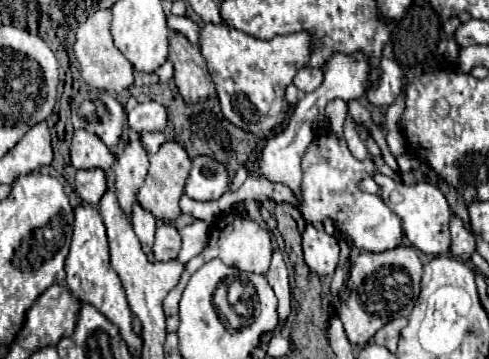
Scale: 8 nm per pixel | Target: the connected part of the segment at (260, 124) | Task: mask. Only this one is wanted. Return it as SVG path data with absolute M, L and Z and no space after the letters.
M205 23L199 35L199 49L217 87L221 113L225 119L261 141L275 135L277 127L285 123L289 113L285 89L291 85L295 73L307 65L309 43L309 33L293 33L271 41L261 41L229 25Z

